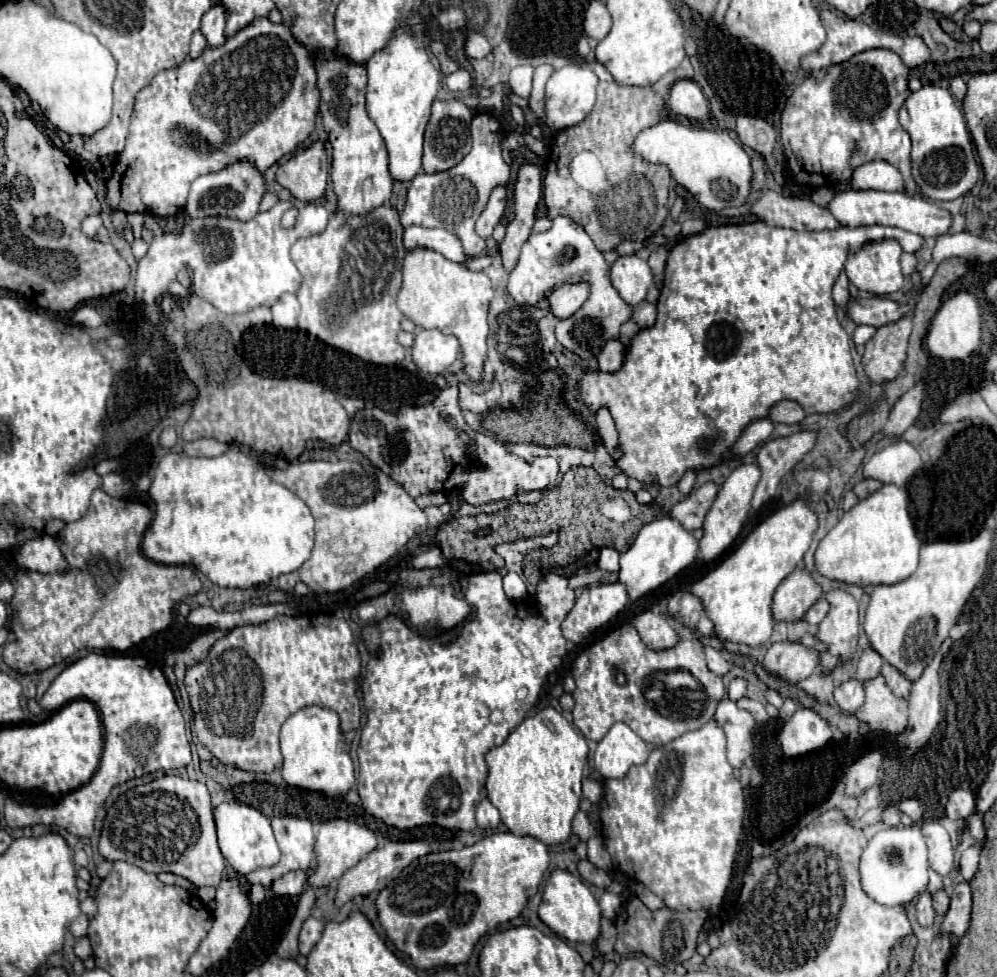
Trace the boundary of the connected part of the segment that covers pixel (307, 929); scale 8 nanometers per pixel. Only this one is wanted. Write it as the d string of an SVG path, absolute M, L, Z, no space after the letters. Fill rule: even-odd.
M310 916L310 918L304 922L304 926L302 926L302 930L300 930L300 938L298 938L300 954L302 954L302 956L308 956L308 954L312 952L312 948L318 944L318 940L320 940L320 936L322 936L322 930L324 930L324 922L318 920L318 918L314 918L314 916Z

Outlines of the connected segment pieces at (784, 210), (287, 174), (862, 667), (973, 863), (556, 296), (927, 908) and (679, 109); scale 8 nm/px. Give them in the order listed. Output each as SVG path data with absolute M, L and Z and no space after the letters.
M764 190L762 198L752 206L752 212L770 226L796 230L836 230L842 224L810 198L790 198Z
M318 140L308 150L300 150L288 162L280 164L276 170L276 182L290 190L296 200L314 202L326 190L328 170L330 162L326 158L324 142Z
M866 648L858 660L858 672L856 672L856 680L860 680L860 684L876 678L880 674L884 660L878 652L874 652L872 648Z
M974 844L974 846L970 846L968 850L962 852L962 858L960 858L960 874L962 874L964 880L970 880L976 874L978 862L980 862L980 844Z
M564 284L548 296L550 302L550 312L556 318L568 318L572 316L588 298L588 284Z
M924 892L918 896L918 902L916 902L916 920L920 922L920 926L928 928L934 924L934 918L936 918L936 914L932 908L932 896L928 892Z
M678 80L670 90L668 106L674 114L700 120L700 124L710 126L710 106L694 80Z

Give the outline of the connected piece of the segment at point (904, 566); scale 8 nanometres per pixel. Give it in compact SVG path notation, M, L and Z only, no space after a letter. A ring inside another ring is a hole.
M884 484L872 496L860 500L840 522L820 540L814 552L818 574L856 586L896 584L914 574L918 564L920 540L908 514L908 496L894 484Z

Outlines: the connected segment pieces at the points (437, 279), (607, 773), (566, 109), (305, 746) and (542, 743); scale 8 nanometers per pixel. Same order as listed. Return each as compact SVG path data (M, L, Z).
M412 250L404 258L404 282L398 294L400 312L424 330L440 330L460 340L462 372L470 382L482 382L488 338L488 306L494 296L490 278L484 272L472 272L464 266L446 260L432 250Z
M618 722L598 742L594 752L594 768L604 778L624 778L632 766L644 764L646 758L646 742L636 732L632 732L628 724Z
M568 64L560 70L554 70L550 80L546 82L546 96L544 96L544 124L552 130L568 128L580 124L594 108L596 102L596 86L598 76L588 68L580 64Z
M308 706L292 714L280 732L282 748L282 782L290 788L320 792L324 796L344 796L354 786L354 764L340 730L336 712L322 706Z
M544 708L538 714L526 718L502 746L492 748L486 754L488 764L488 800L496 804L502 824L516 836L532 836L544 844L560 844L568 840L572 832L572 818L580 808L582 776L588 764L586 738L554 708Z

